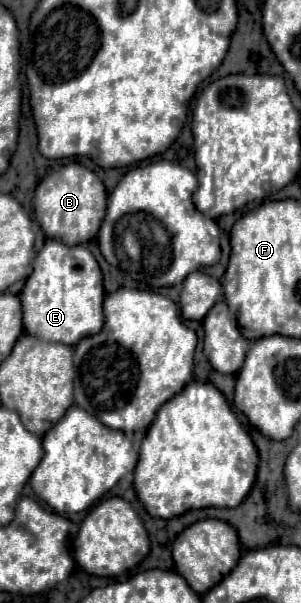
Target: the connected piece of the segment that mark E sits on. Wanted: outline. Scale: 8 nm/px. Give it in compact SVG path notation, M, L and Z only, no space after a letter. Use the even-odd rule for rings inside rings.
M46 240L34 260L34 270L24 284L20 300L26 334L44 342L74 346L82 338L98 334L100 326L104 326L102 272L96 258L84 244L66 246L58 240Z

